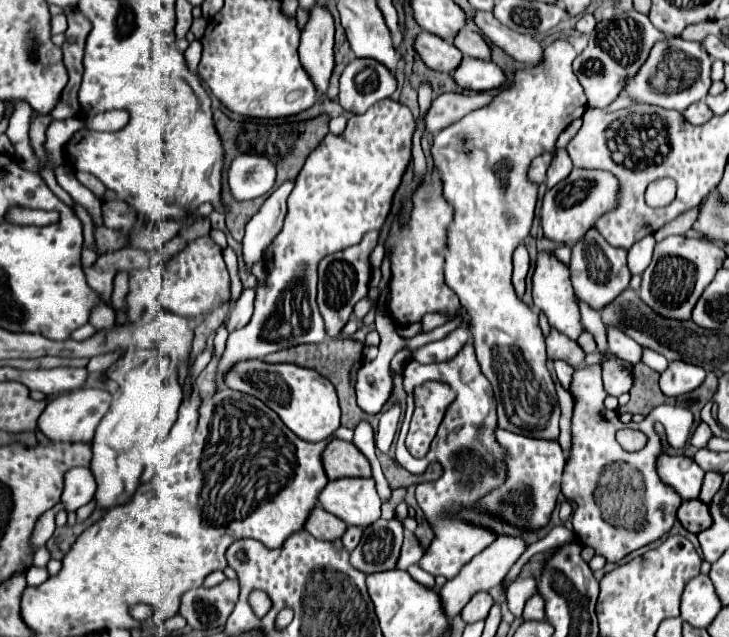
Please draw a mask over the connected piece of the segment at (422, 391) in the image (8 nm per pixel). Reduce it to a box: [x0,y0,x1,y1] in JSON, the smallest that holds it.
[406,383,455,455]

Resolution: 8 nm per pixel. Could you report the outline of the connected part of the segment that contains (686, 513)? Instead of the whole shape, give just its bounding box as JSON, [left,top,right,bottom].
[678,499,712,533]

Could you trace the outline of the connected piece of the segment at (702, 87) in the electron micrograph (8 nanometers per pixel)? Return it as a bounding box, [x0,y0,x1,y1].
[624,37,712,111]

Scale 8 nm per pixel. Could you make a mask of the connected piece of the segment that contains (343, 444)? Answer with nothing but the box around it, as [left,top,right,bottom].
[324,439,372,481]

